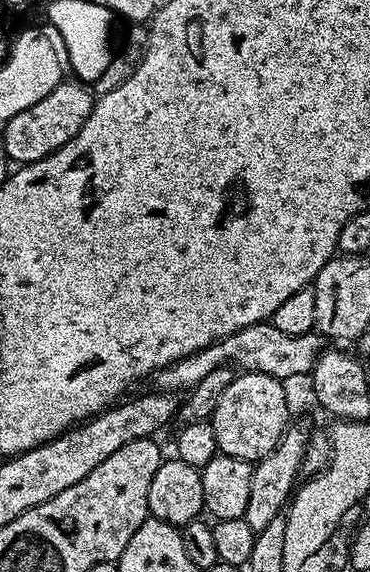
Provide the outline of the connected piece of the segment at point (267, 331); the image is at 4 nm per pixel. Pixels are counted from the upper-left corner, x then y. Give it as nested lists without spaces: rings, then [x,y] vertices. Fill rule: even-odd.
[[[261,321],[255,325],[244,327],[227,337],[221,337],[216,343],[212,343],[168,367],[157,370],[152,377],[153,388],[172,394],[177,394],[178,389],[188,391],[196,383],[200,383],[200,379],[204,379],[204,375],[208,375],[216,367],[227,363],[247,373],[263,373],[286,383],[289,382],[289,377],[302,377],[305,373],[306,376],[313,374],[318,357],[327,348],[327,345],[327,338],[317,331],[304,335],[284,335],[284,331],[280,331],[270,321]]]

